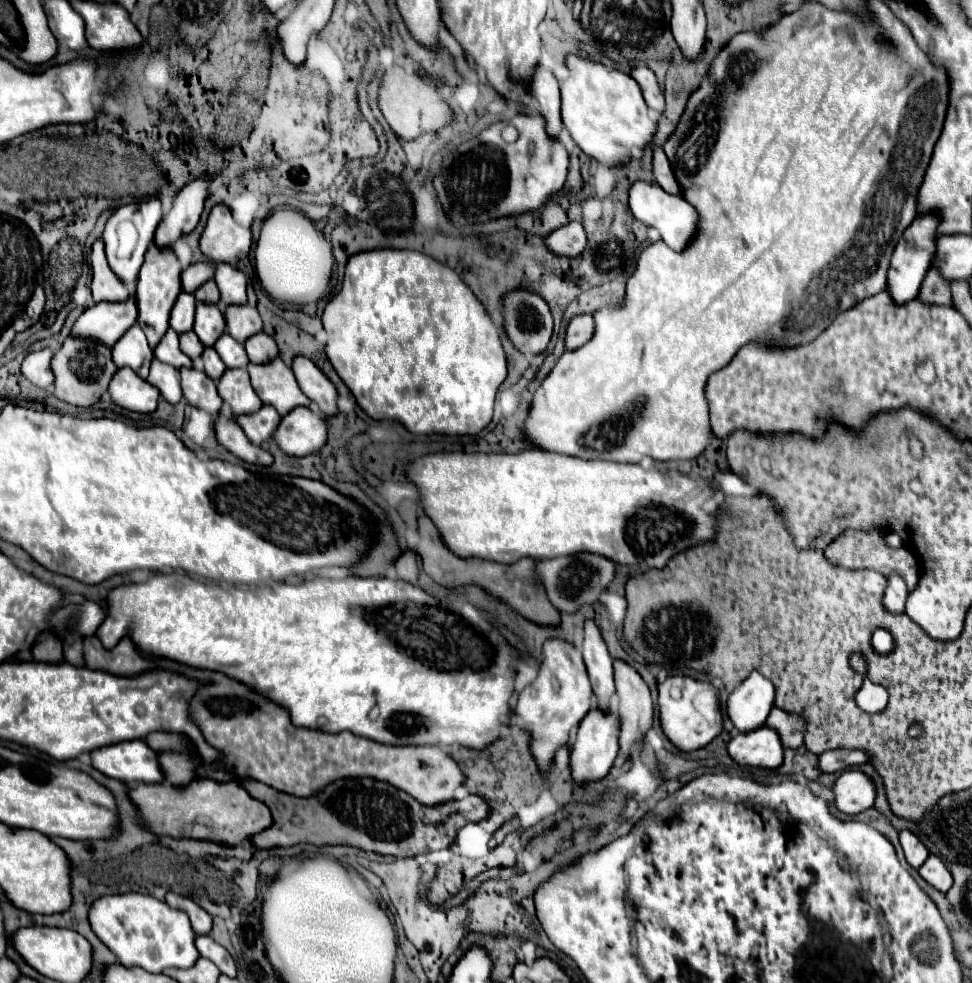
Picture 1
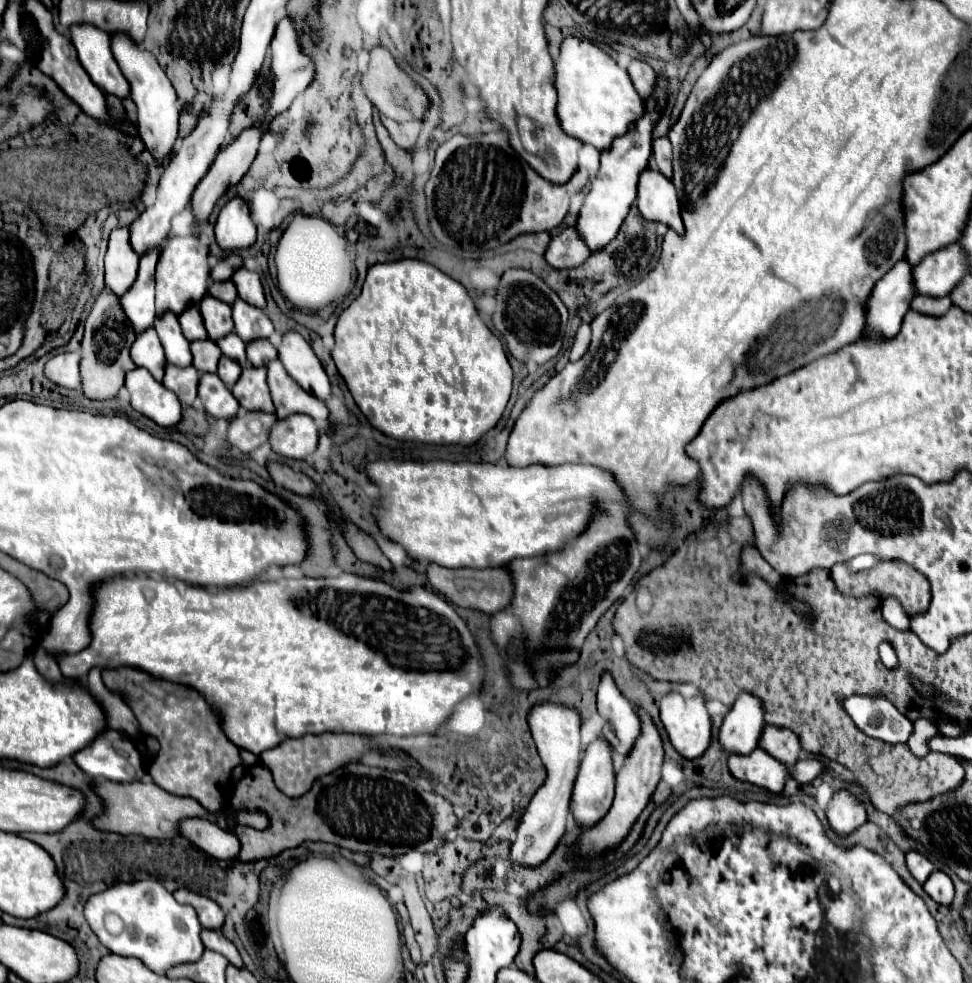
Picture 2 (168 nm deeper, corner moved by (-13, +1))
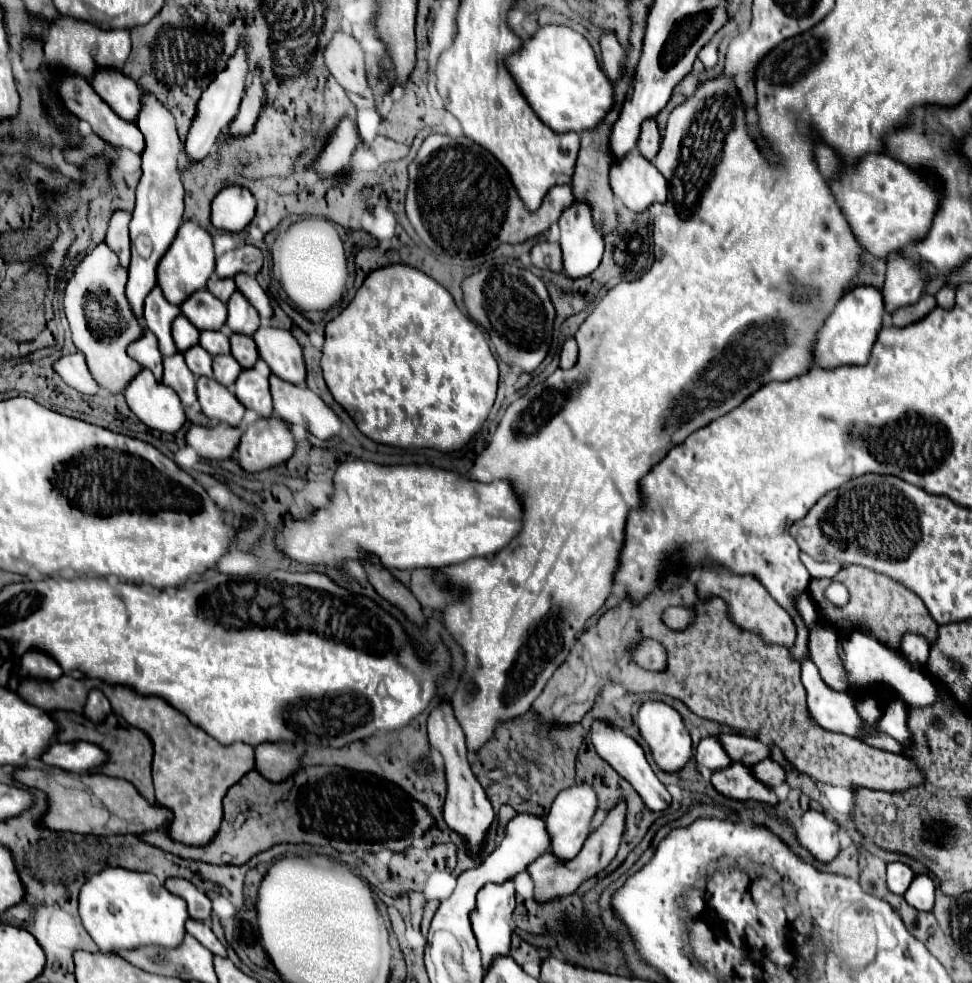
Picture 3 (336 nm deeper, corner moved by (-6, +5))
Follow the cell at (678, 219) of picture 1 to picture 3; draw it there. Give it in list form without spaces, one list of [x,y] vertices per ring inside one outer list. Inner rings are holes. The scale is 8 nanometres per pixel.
[[[637,149],[611,165],[609,185],[615,197],[635,213],[645,211],[653,203],[667,201],[665,177]]]

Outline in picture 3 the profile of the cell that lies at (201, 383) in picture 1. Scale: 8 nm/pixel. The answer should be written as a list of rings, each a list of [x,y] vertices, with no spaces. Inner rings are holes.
[[[199,377],[197,379],[197,397],[199,397],[203,413],[209,419],[223,421],[229,427],[239,427],[243,423],[245,407],[227,387],[217,383],[215,379]]]

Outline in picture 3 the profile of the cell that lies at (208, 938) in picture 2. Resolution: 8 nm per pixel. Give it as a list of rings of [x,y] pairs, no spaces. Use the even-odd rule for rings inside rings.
[[[187,919],[187,923],[185,923],[185,931],[187,931],[189,935],[193,935],[193,937],[195,937],[203,947],[207,947],[213,955],[227,957],[225,947],[219,943],[219,939],[217,939],[215,933],[211,931],[211,925],[209,925],[209,923],[195,921],[195,919]]]

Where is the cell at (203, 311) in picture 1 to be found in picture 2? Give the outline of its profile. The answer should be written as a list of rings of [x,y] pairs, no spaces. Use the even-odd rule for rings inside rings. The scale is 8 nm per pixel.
[[[206,295],[200,301],[200,311],[202,311],[208,337],[212,341],[218,341],[228,333],[232,333],[234,323],[232,323],[232,311],[228,303],[220,303],[220,299],[212,299],[210,295]]]

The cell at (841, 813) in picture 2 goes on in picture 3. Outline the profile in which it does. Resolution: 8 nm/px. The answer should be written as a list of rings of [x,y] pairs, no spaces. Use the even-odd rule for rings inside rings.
[[[807,811],[801,817],[797,841],[811,853],[813,859],[829,863],[839,853],[839,825],[819,811]]]

